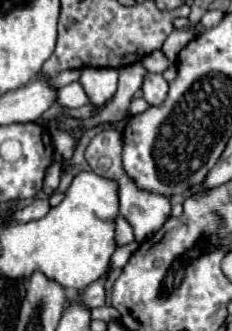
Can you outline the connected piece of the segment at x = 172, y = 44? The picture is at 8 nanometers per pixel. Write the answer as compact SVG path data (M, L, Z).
M174 30L168 38L166 38L166 42L164 42L164 46L160 48L162 52L166 52L166 60L170 60L172 64L176 62L176 58L178 58L178 54L180 54L180 50L190 42L194 38L194 34L192 34L192 30Z

